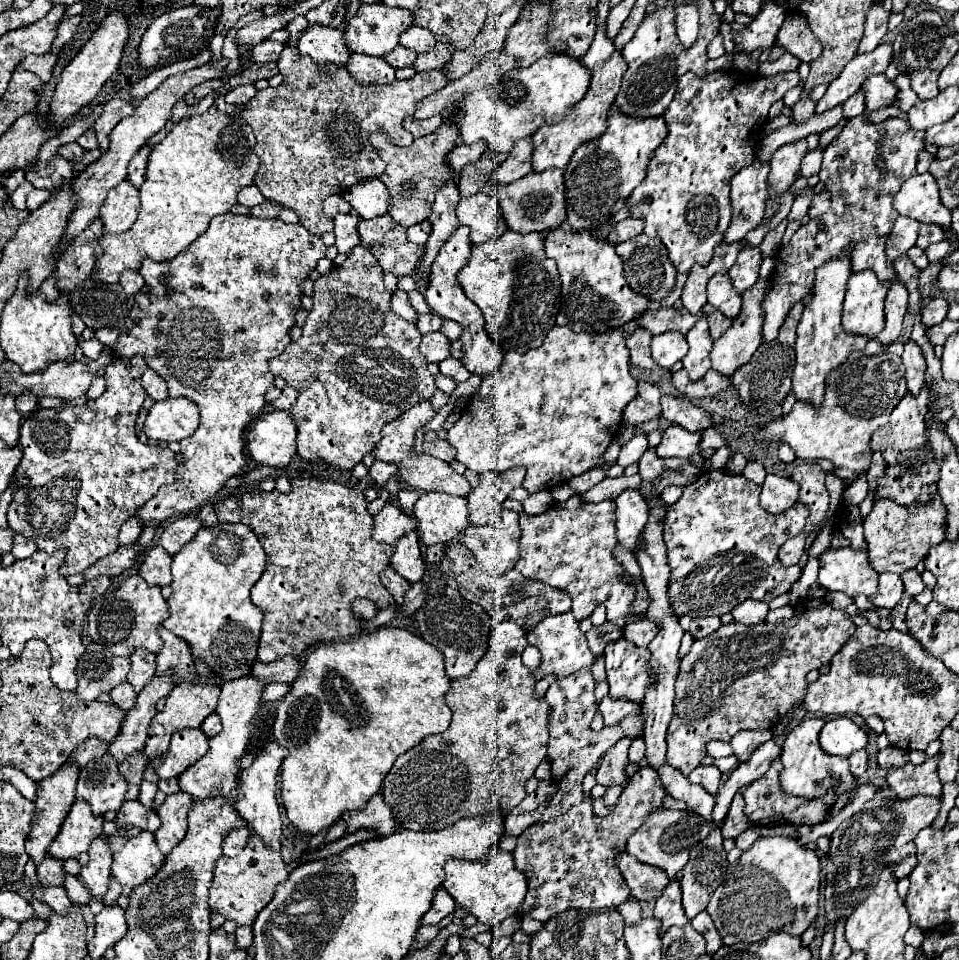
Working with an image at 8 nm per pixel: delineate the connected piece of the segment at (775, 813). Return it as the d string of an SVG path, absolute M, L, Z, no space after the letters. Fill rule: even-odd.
M775 761L769 771L751 783L749 787L743 789L743 799L745 799L745 815L755 823L755 825L769 825L769 823L791 823L791 825L817 825L827 817L827 805L833 803L835 797L825 797L825 801L809 801L803 797L793 797L787 793L781 793L779 785L779 771L781 763Z

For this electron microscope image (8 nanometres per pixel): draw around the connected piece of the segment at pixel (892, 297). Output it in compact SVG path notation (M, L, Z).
M895 283L885 297L885 329L875 337L881 345L891 345L897 341L903 315L907 311L907 289L903 283Z

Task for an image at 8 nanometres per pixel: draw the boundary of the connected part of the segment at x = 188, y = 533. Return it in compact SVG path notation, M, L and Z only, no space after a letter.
M187 515L181 517L177 521L167 523L167 527L163 529L161 537L159 537L159 545L169 553L175 555L185 543L189 543L195 533L201 529L201 521L197 521L195 515Z

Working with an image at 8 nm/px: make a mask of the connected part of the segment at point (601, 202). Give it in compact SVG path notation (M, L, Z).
M611 111L607 119L607 131L597 137L597 141L591 141L591 145L577 149L569 169L565 169L565 203L569 227L577 231L597 229L597 225L609 221L625 205L633 189L645 179L645 165L665 135L667 125L663 117L635 119Z

